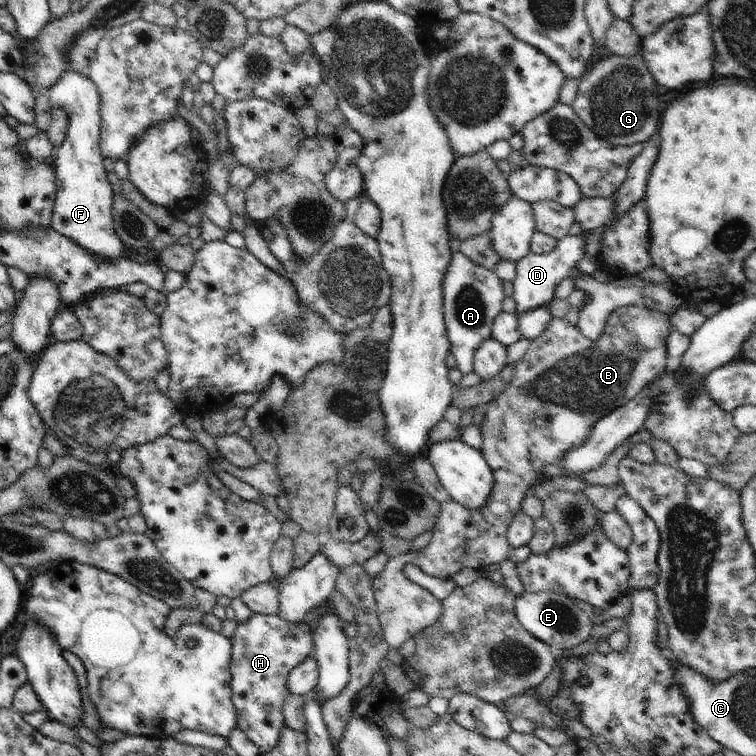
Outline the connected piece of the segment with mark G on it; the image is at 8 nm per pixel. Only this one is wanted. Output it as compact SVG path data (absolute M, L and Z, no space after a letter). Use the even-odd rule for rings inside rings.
M641 48L632 56L603 56L592 61L589 70L583 74L571 107L598 138L611 145L629 147L646 143L659 130L660 106L655 93L656 83Z

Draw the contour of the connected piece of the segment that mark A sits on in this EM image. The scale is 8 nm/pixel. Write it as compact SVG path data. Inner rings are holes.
M462 251L453 257L443 280L444 314L447 337L460 369L465 375L473 371L473 360L478 347L491 337L494 319L502 312L503 280L491 270L476 264Z

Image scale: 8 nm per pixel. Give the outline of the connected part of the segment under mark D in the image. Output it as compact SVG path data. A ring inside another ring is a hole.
M583 231L579 236L566 235L557 241L556 248L548 254L537 255L528 253L522 260L517 262L517 275L513 280L514 294L513 298L517 304L518 316L523 312L534 310L535 308L546 305L555 298L556 287L568 276L570 270L576 266L581 257L581 250L585 245L585 240L590 232Z

